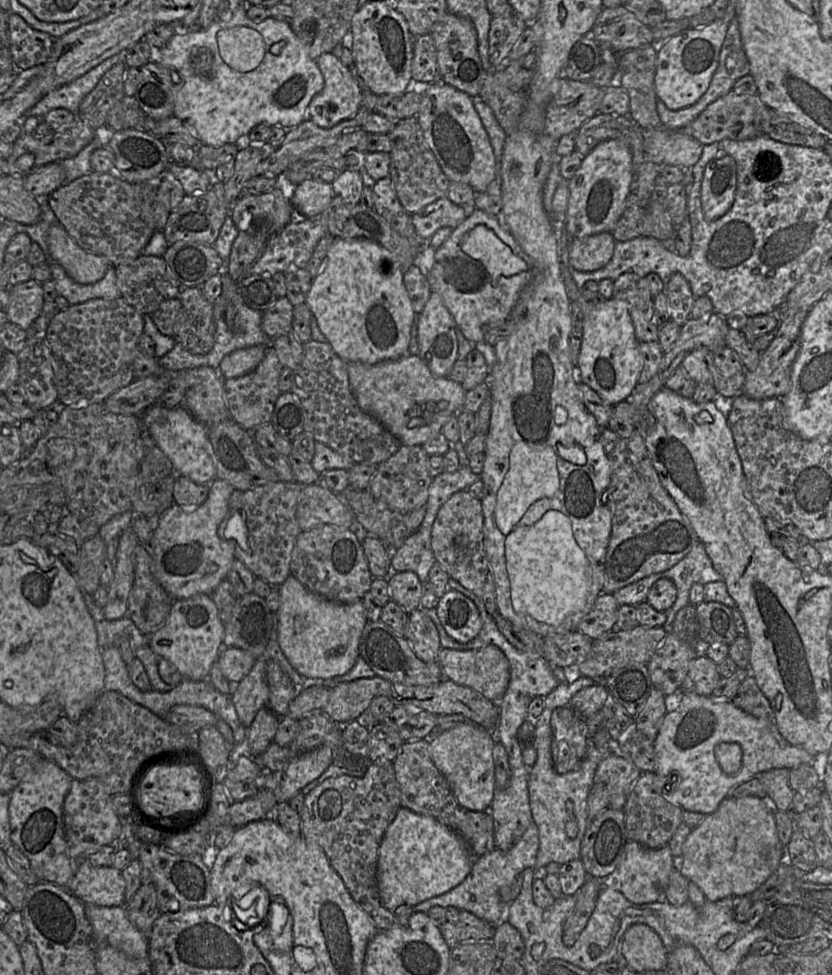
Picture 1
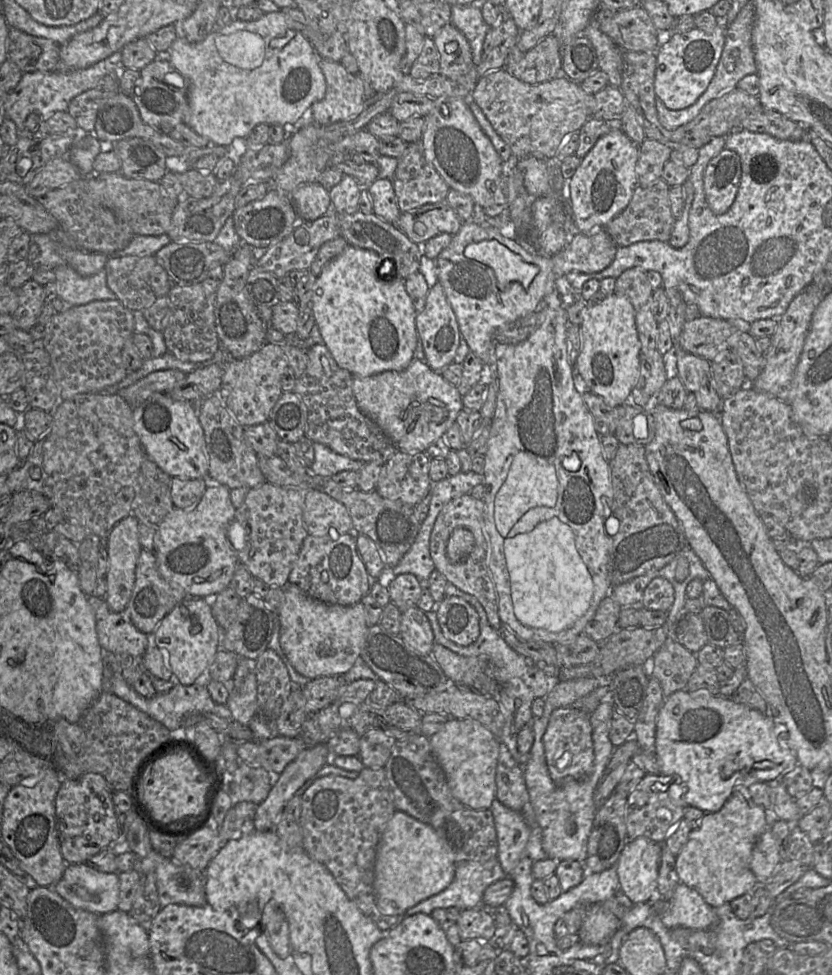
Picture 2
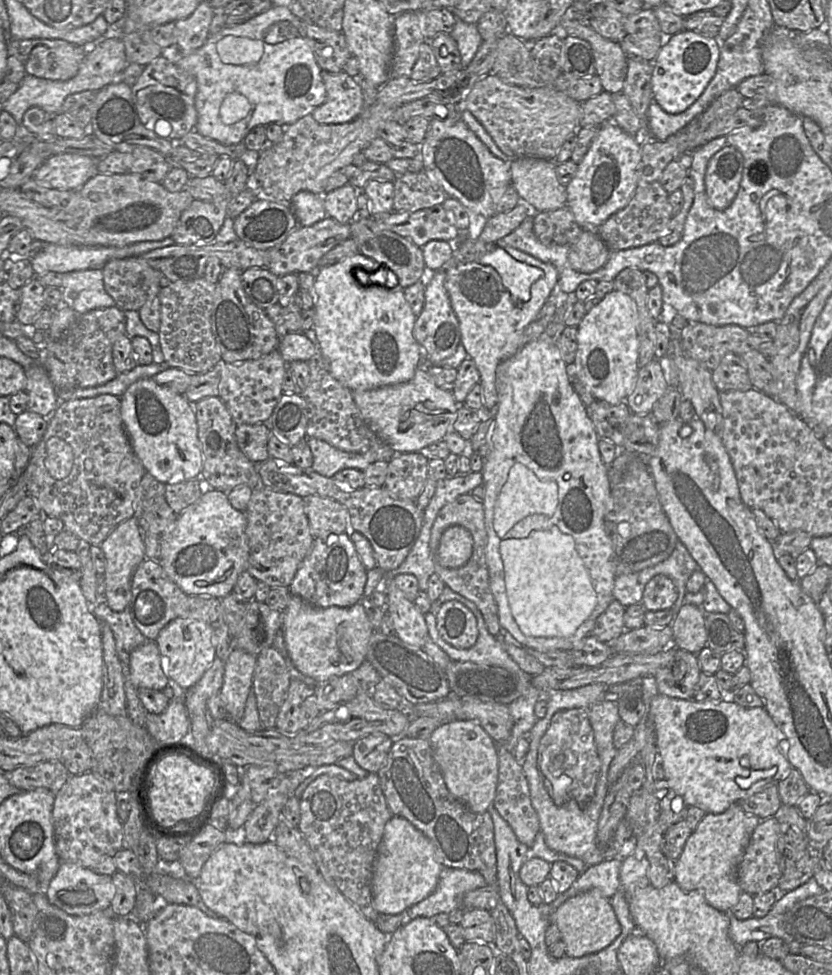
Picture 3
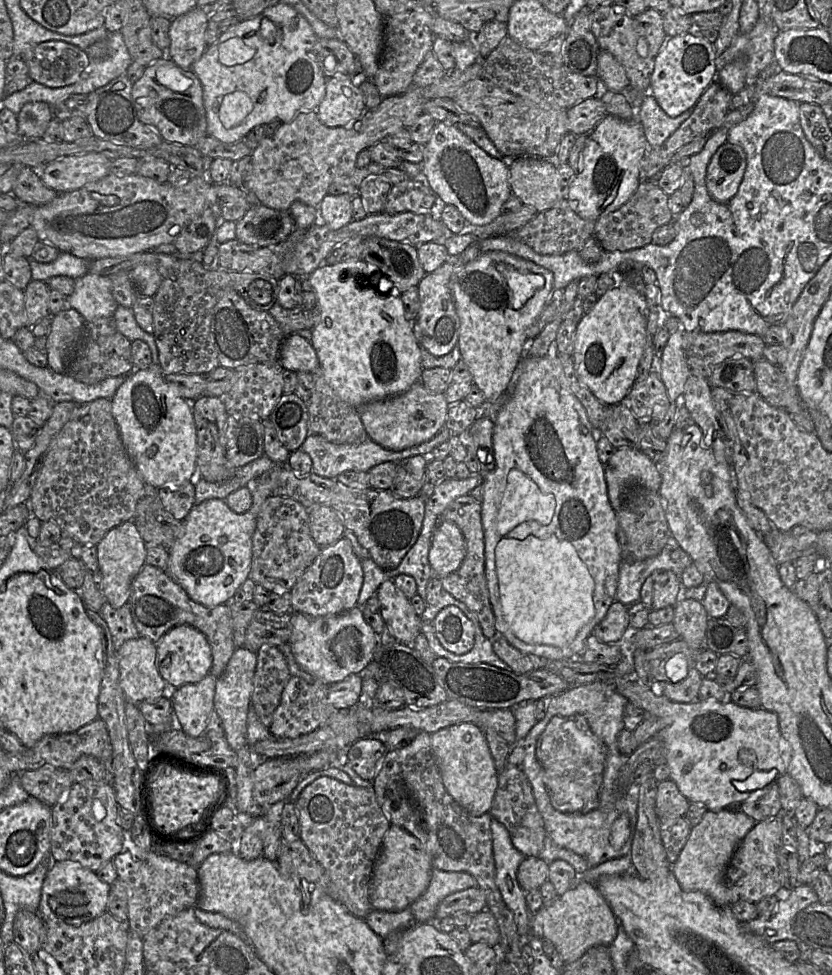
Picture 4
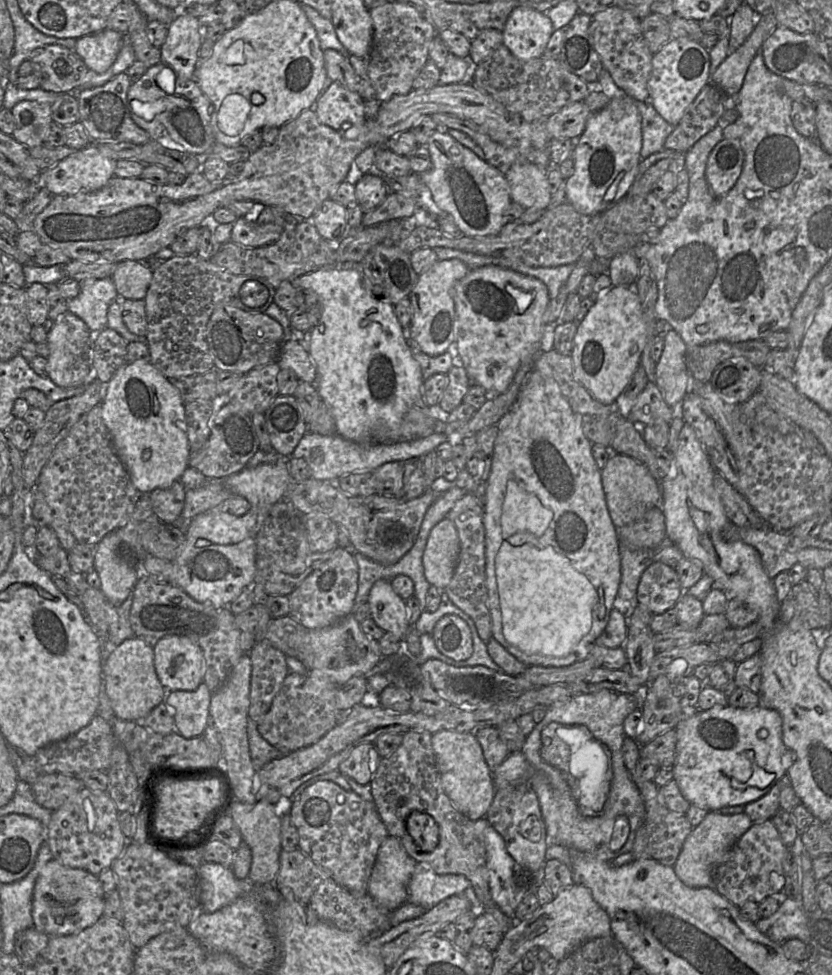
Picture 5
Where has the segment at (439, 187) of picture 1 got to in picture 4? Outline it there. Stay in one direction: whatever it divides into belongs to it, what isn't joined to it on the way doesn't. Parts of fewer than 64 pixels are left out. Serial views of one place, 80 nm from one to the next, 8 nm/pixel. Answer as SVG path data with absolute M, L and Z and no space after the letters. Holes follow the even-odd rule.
M408 178L392 185L383 212L387 214L429 213L436 197L429 185L426 186L420 181Z

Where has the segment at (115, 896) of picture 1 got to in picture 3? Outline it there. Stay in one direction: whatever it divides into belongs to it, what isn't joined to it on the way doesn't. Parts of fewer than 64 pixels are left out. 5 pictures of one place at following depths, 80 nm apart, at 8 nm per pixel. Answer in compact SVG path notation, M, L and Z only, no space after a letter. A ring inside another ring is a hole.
M61 862L59 869L44 892L49 902L71 916L85 916L99 911L110 911L115 894L112 876L97 874L81 865Z

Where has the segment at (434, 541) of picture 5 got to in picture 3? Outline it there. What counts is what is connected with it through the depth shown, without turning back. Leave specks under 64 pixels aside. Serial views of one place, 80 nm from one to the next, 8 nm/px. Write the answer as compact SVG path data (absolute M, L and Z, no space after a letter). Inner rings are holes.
M454 525L441 536L436 558L443 567L460 568L470 559L472 549L471 533L463 526Z

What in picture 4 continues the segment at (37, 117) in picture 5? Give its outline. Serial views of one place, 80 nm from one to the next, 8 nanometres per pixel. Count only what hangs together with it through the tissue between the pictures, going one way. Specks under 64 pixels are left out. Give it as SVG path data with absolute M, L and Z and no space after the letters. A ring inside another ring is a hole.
M30 102L16 116L19 135L43 138L49 122L53 119L53 107L45 102Z

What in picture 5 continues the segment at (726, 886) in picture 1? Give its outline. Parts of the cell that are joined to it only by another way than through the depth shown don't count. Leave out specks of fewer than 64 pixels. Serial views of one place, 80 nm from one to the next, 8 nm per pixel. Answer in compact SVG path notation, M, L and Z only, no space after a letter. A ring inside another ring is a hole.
M715 811L707 812L701 823L692 828L683 844L673 866L676 876L688 887L714 889L715 868L725 860L731 847L752 824L753 822L745 813L724 815Z

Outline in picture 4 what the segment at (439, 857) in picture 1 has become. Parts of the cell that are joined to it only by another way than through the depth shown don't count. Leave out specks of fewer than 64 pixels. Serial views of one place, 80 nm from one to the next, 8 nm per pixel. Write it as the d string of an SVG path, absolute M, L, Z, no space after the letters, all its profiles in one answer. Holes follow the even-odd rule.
M390 825L375 861L369 886L373 910L401 911L409 907L427 889L433 867L421 842L405 829Z

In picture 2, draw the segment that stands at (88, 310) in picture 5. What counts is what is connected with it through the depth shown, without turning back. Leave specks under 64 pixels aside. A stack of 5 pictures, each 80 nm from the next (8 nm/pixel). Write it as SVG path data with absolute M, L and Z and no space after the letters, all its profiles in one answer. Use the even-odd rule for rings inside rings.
M69 265L58 266L54 272L58 297L65 302L67 307L86 305L93 301L117 299L107 285L105 267L88 277L79 275Z

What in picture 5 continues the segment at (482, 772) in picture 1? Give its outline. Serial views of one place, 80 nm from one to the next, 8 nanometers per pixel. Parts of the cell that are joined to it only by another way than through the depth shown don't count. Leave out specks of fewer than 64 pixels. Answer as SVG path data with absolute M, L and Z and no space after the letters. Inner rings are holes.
M441 730L431 737L442 787L453 806L467 818L484 818L491 806L496 788L481 745L472 732Z

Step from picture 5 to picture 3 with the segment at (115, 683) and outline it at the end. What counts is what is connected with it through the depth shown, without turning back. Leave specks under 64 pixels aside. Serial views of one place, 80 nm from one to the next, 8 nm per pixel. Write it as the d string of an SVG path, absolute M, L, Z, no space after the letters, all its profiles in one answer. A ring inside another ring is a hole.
M148 640L130 653L128 677L137 689L162 691L168 685L155 641Z

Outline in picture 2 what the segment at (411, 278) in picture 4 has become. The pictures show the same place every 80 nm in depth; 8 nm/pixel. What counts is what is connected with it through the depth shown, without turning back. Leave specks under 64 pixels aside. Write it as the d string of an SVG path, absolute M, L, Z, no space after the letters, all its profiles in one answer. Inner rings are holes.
M333 209L332 212L338 222L340 236L347 241L348 245L373 250L384 260L390 259L396 273L404 280L419 271L422 247L412 242L396 225L387 223L374 213L363 214L357 211L353 214L344 214L337 213Z

